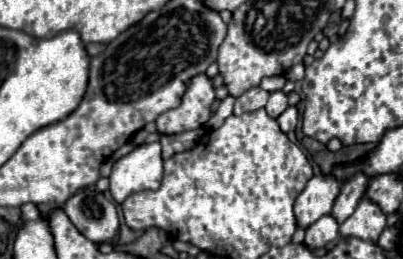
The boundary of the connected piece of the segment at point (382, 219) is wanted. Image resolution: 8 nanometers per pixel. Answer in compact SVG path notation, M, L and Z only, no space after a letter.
M362 197L356 211L340 225L340 235L360 237L366 241L378 241L386 227L386 215L368 197Z

